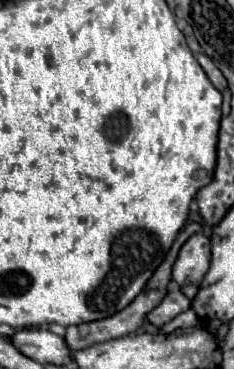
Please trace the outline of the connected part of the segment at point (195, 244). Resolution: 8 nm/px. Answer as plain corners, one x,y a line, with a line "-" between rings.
194,234
180,248
180,254
178,254
174,268
172,268
172,282
176,282
180,288
184,288
188,284
198,286
202,282
204,274
208,272
208,268
210,268
210,240
204,234

